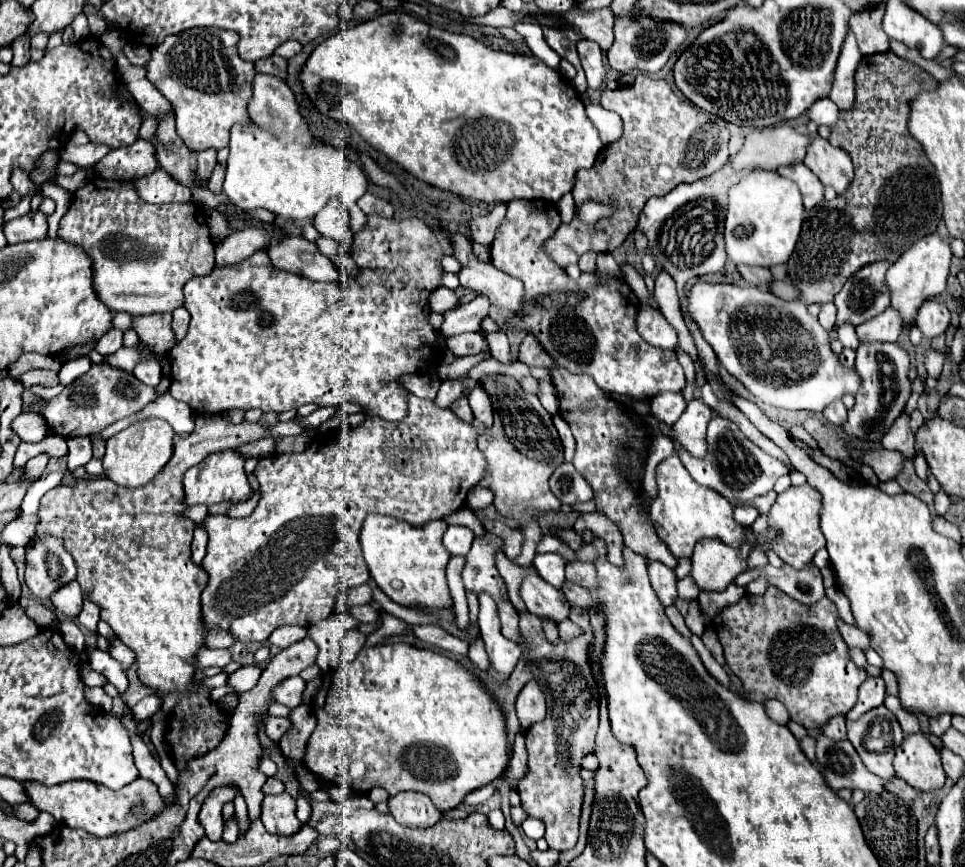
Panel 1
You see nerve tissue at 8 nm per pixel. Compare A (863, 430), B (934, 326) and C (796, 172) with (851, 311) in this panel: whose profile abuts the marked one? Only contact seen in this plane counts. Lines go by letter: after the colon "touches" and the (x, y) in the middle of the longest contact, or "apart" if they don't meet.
A: apart
B: apart
C: apart

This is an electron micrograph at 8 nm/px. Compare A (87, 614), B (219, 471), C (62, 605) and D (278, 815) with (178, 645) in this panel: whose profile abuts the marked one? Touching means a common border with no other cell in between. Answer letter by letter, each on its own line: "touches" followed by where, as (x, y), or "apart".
A: touches (94, 603)
B: touches (195, 465)
C: touches (80, 585)
D: apart

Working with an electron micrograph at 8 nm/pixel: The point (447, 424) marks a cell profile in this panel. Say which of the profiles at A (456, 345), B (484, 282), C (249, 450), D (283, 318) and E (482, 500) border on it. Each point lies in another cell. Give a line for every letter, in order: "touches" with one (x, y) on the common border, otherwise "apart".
A: apart
B: apart
C: touches (267, 455)
D: touches (393, 420)
E: touches (468, 492)

